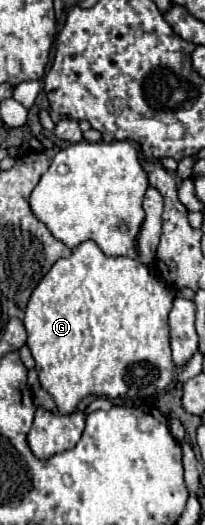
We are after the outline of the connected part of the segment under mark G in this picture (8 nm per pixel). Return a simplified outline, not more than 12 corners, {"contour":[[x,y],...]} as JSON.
{"contour":[[93,241],[23,323],[61,415],[173,381],[175,289]]}

